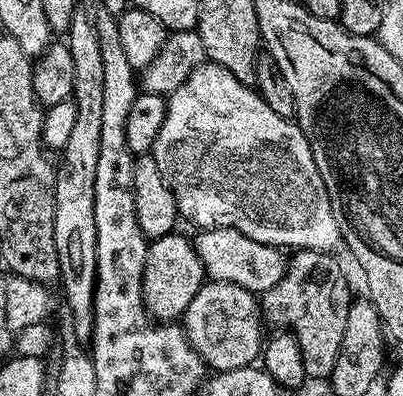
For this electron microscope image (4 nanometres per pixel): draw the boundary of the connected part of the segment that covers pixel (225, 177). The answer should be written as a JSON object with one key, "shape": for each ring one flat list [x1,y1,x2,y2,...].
{"shape":[[209,61,201,63,192,73,192,77,188,77,188,81,184,81,184,85,180,85,180,89,176,89,169,95,166,101,164,125,160,127,160,133,156,135,152,154,161,175,164,176,164,181,168,181,168,189,172,189,172,193,176,197,179,216,185,222,187,219,188,222,195,223,195,228,233,227,252,241,260,241,268,247,279,249,290,247,289,249,330,253,335,250,334,246,339,246,342,243,342,234,336,225,336,217,332,213,332,205,328,201,328,189,324,189,324,181,320,177,320,169,316,169,316,161,312,157,312,149,297,122,294,119,280,117,280,113,276,113,273,109,268,109,268,105,253,86,236,81,236,77,232,77,232,73,228,73,228,69,224,69,220,65]]}

